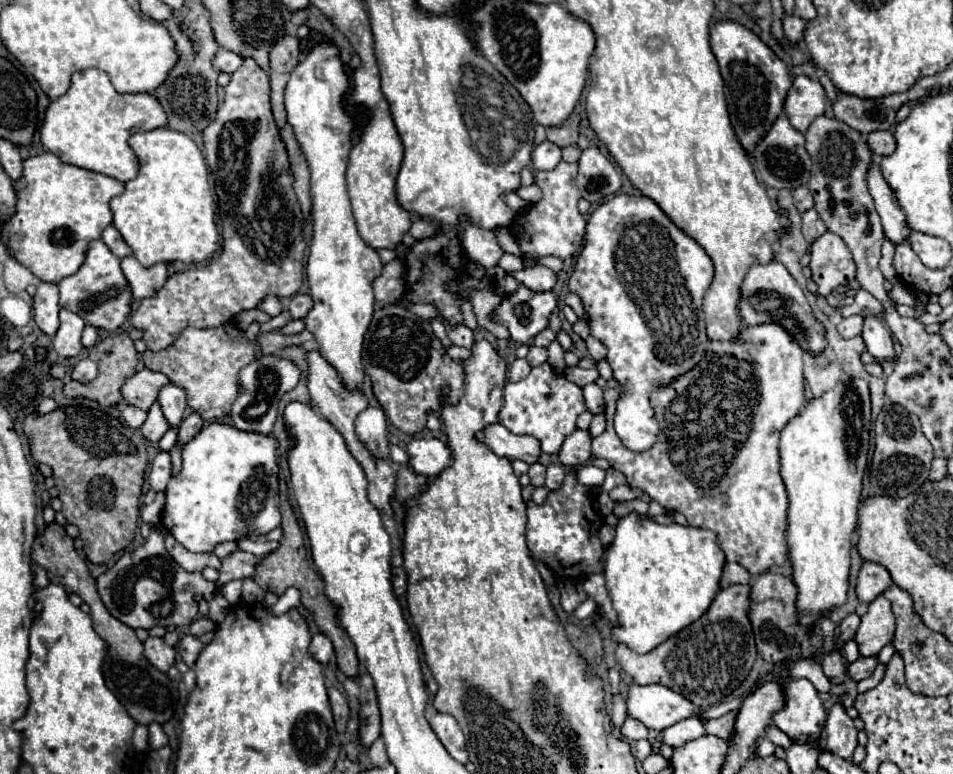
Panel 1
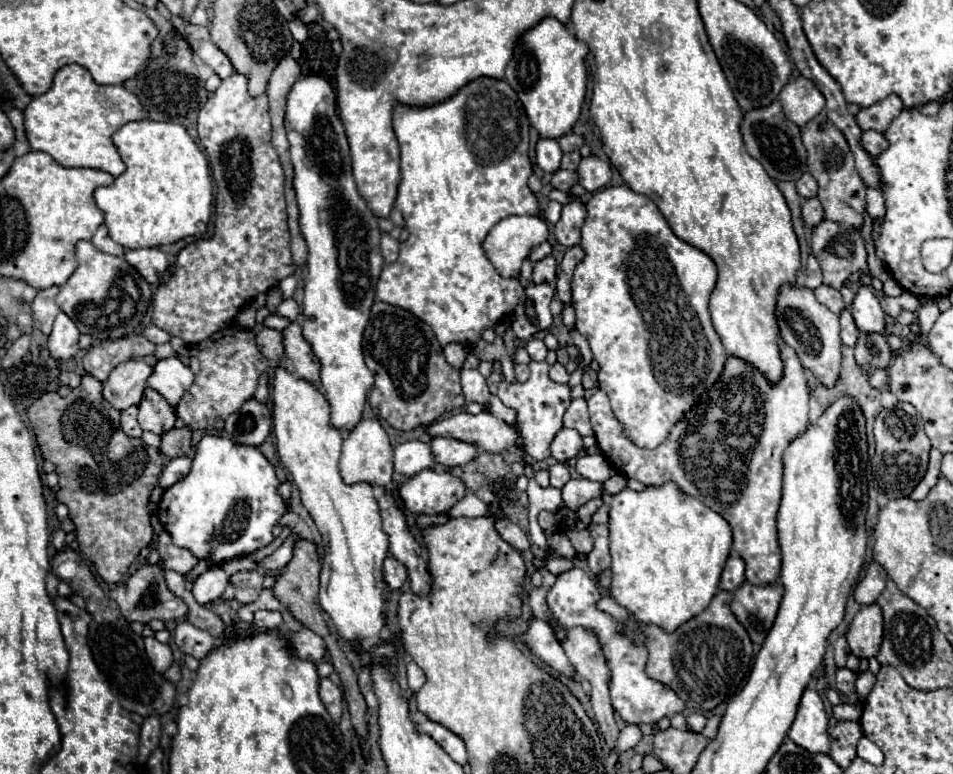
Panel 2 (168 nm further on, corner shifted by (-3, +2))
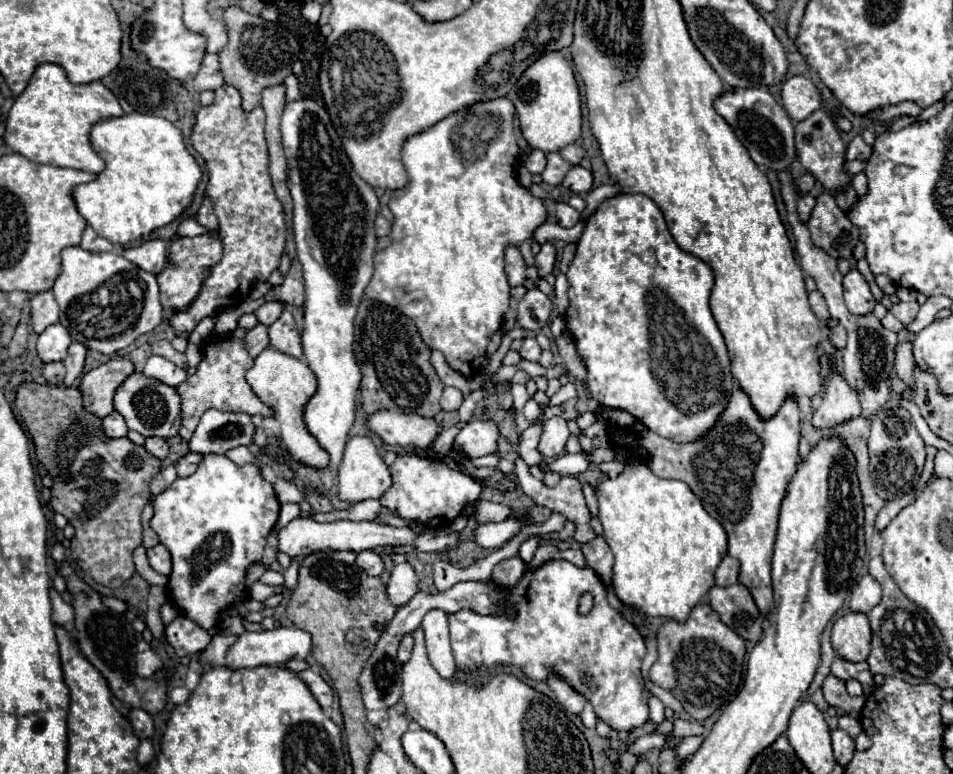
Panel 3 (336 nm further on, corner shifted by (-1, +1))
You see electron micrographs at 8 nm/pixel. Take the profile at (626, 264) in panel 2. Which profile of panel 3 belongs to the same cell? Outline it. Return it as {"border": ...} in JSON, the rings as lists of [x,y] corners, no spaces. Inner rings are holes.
{"border":[[[620,193],[620,195],[604,201],[598,207],[598,211],[586,221],[584,233],[582,233],[582,237],[578,241],[576,257],[574,257],[566,277],[568,277],[568,283],[570,283],[570,291],[568,291],[570,307],[568,307],[564,319],[566,319],[568,331],[574,337],[576,351],[582,357],[582,361],[586,363],[588,389],[590,389],[592,397],[600,405],[628,411],[642,425],[646,425],[650,431],[658,433],[660,437],[672,439],[676,443],[690,443],[692,439],[704,437],[716,425],[716,419],[720,417],[720,411],[724,411],[724,407],[728,405],[730,393],[734,389],[734,377],[730,373],[730,359],[728,359],[726,343],[724,343],[724,337],[722,337],[722,333],[720,333],[720,329],[718,329],[718,325],[714,321],[714,315],[710,311],[710,305],[708,305],[708,297],[710,297],[710,291],[714,287],[714,273],[702,259],[698,259],[698,257],[694,257],[690,253],[684,253],[676,245],[676,241],[672,239],[672,235],[670,235],[670,231],[666,227],[666,221],[664,221],[662,211],[658,209],[658,205],[646,195],[626,195],[626,193]],[[646,251],[648,251],[648,263],[642,259],[642,255]]]}

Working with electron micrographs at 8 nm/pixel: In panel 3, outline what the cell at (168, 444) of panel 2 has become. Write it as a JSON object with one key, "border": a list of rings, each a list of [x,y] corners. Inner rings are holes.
{"border":[[[148,437],[148,439],[144,441],[144,449],[146,449],[150,455],[154,455],[154,457],[164,459],[164,457],[168,455],[168,441],[166,441],[166,439],[160,439],[160,437]]]}

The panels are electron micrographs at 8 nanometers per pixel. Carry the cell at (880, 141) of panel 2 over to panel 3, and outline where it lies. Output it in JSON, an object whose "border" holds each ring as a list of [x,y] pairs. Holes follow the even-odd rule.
{"border":[[[860,135],[854,137],[854,139],[848,143],[848,149],[846,149],[846,159],[848,159],[848,161],[854,161],[854,159],[866,161],[870,155],[872,155],[872,147],[866,145]]]}

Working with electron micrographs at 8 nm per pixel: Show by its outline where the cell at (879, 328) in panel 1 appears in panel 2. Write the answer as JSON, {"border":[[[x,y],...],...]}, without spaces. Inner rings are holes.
{"border":[[[868,286],[858,288],[858,294],[854,296],[850,304],[850,312],[862,334],[884,334],[886,332],[886,322],[884,322],[886,314],[880,308],[880,302],[874,296],[872,288]]]}

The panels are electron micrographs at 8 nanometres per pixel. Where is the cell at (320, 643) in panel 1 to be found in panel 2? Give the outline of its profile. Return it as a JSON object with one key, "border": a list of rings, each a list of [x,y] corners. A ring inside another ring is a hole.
{"border":[[[302,628],[296,634],[288,634],[288,638],[290,638],[290,648],[292,648],[294,656],[298,656],[298,658],[320,662],[326,654],[324,640],[310,628]]]}

